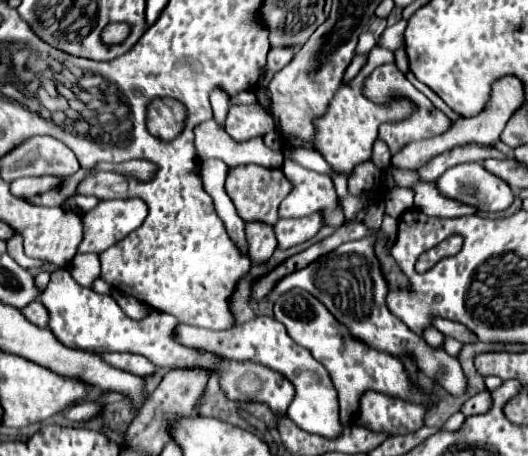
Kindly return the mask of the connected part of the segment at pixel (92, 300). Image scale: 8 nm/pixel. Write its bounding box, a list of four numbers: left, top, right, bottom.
[41,268,219,370]

